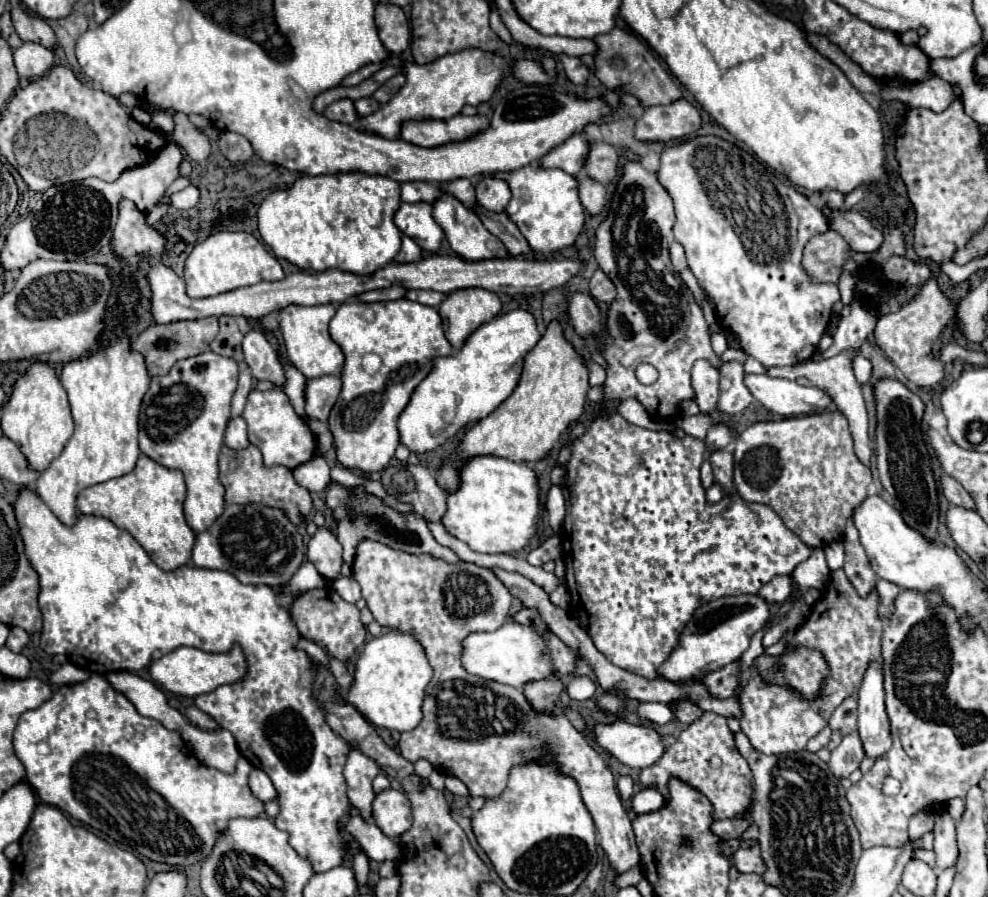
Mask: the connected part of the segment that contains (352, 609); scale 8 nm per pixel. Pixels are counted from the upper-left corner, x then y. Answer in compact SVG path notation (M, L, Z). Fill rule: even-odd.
M332 588L308 590L308 592L300 594L292 604L292 616L294 616L296 628L300 630L300 634L304 638L318 642L332 656L336 656L342 662L346 662L360 644L364 644L366 628L362 628L360 610L354 604L344 602L336 592L332 592ZM326 590L330 590L330 592L326 592Z

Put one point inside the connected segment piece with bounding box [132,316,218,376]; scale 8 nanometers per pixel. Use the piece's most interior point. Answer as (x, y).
(163, 345)

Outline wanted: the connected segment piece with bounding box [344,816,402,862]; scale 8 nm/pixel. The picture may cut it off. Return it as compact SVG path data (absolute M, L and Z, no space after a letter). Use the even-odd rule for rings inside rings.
M354 816L344 824L344 830L350 832L358 840L358 844L366 850L366 856L370 860L376 860L376 862L394 860L396 862L402 856L398 842L382 834L382 830L372 820L364 822L360 816Z

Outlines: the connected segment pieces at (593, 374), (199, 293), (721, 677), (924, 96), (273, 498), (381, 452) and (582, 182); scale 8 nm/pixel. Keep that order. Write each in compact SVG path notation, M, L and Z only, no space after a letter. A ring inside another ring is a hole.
M585 359L584 363L586 364L588 370L590 370L590 374L589 374L590 386L594 387L594 386L602 385L606 380L605 369L591 360Z
M218 232L196 244L192 254L186 258L184 280L190 298L208 298L236 288L252 286L262 280L282 280L284 270L276 256L272 256L262 242L248 232Z
M740 660L730 662L722 666L722 670L712 670L710 674L704 674L696 682L706 682L706 688L710 690L710 694L714 694L714 698L730 698L738 684L738 666Z
M932 76L926 82L916 84L910 90L902 90L902 88L894 88L894 86L884 86L882 88L882 98L884 100L900 100L908 106L914 108L928 108L934 112L942 112L950 106L950 102L954 100L952 96L952 88L948 82Z
M222 446L220 450L220 482L226 488L226 502L228 504L262 504L286 510L286 516L294 522L294 526L302 526L312 510L310 492L294 482L294 476L284 466L262 466L262 454L256 446L248 446L244 450L232 450Z
M404 298L374 304L340 304L330 320L330 336L344 352L344 368L340 376L342 390L328 418L336 458L350 470L360 470L364 474L382 472L400 444L396 422L408 404L412 390L430 372L430 360L434 356L450 356L454 348L444 336L440 314L430 306ZM368 352L382 358L382 366L376 374L366 374L362 370L362 358Z
M576 176L578 178L578 196L582 206L590 214L598 214L604 206L606 188L600 182L594 182L590 176Z

